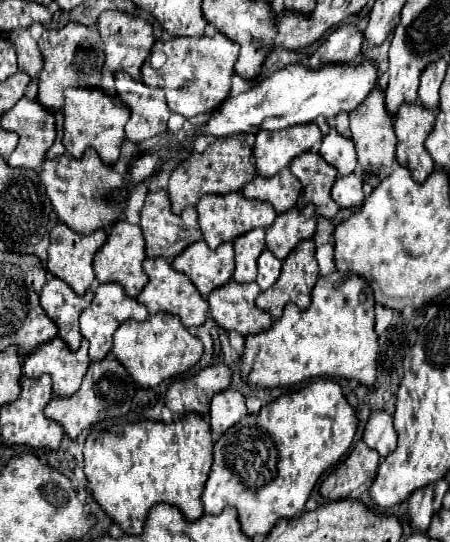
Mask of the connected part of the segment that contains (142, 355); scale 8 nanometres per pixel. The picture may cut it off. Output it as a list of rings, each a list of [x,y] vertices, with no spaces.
[[[159,311],[141,321],[125,321],[113,335],[113,353],[131,371],[131,377],[141,387],[155,387],[163,379],[193,367],[203,355],[203,343],[181,323],[177,315]]]

